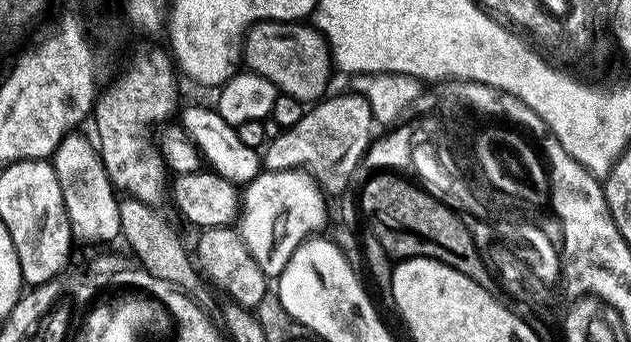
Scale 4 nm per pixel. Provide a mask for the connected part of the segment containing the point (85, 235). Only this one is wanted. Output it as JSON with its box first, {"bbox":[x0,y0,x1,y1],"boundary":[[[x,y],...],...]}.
{"bbox":[53,134,121,243],"boundary":[[[67,134],[60,141],[53,156],[55,176],[59,179],[63,200],[67,206],[71,233],[78,242],[80,239],[83,243],[111,243],[121,235],[120,200],[115,188],[111,186],[111,178],[107,175],[96,144],[90,138],[87,140],[79,134]]]}

